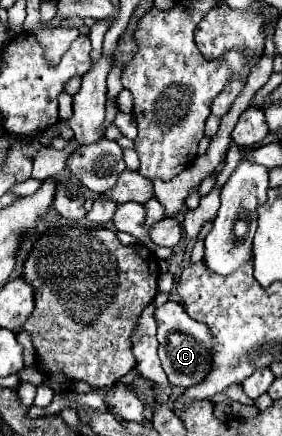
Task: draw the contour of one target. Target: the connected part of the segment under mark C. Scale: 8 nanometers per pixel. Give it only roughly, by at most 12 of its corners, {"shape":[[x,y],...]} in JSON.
{"shape":[[185,306],[155,310],[159,358],[185,390],[213,366],[213,338]]}

